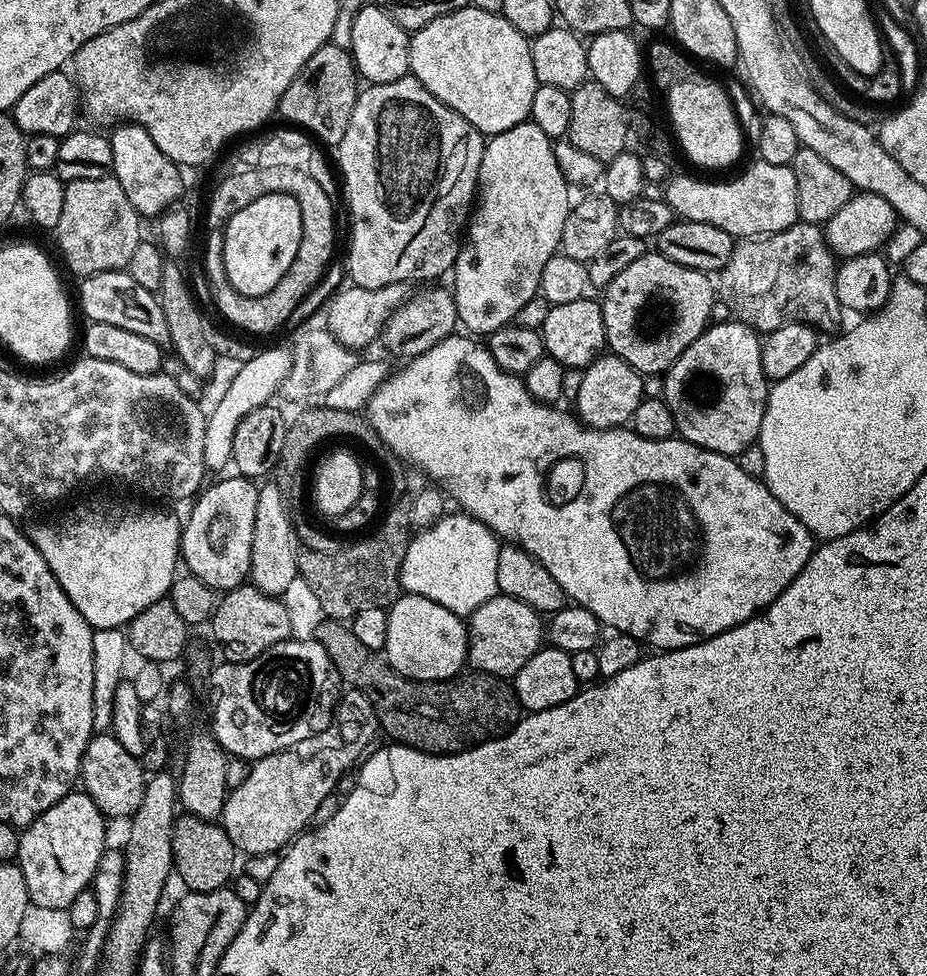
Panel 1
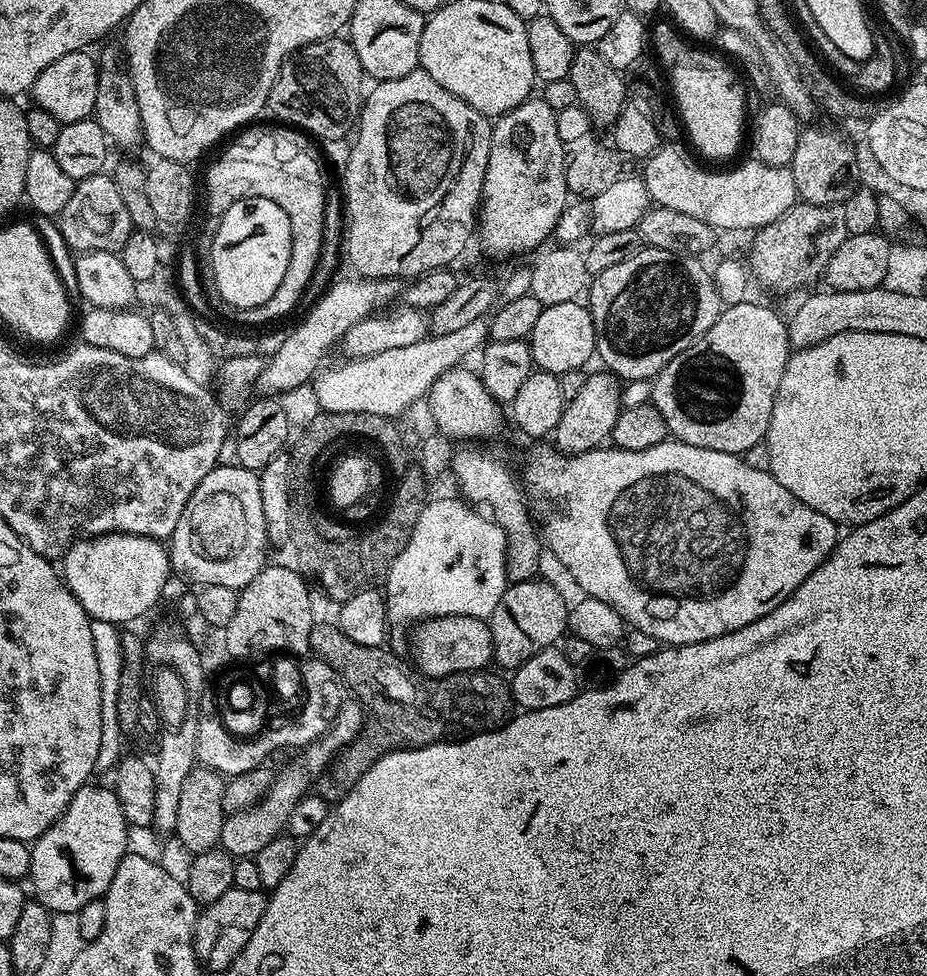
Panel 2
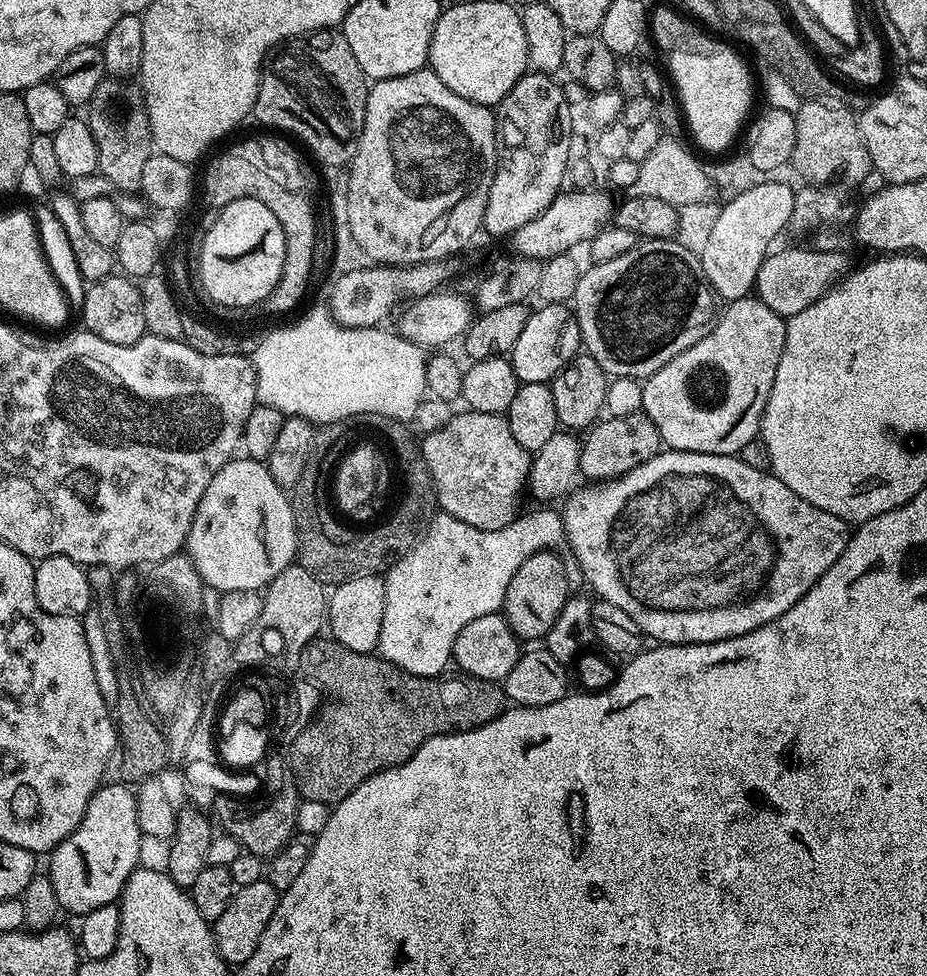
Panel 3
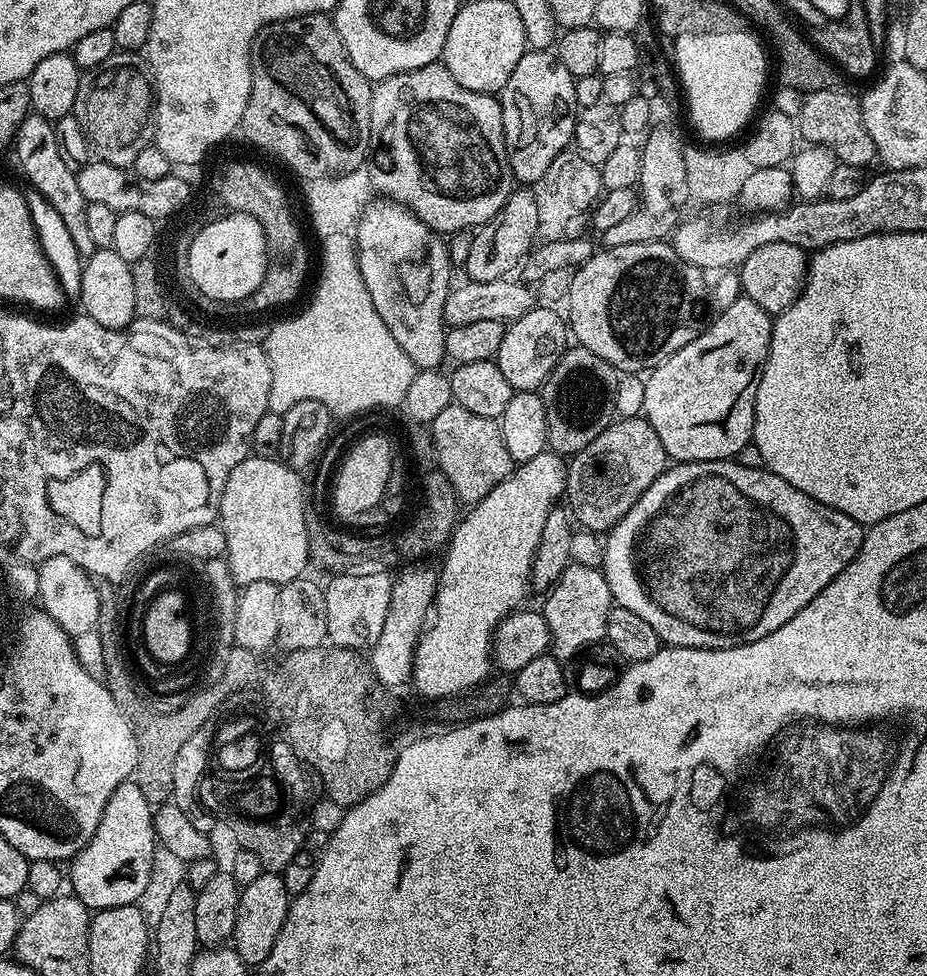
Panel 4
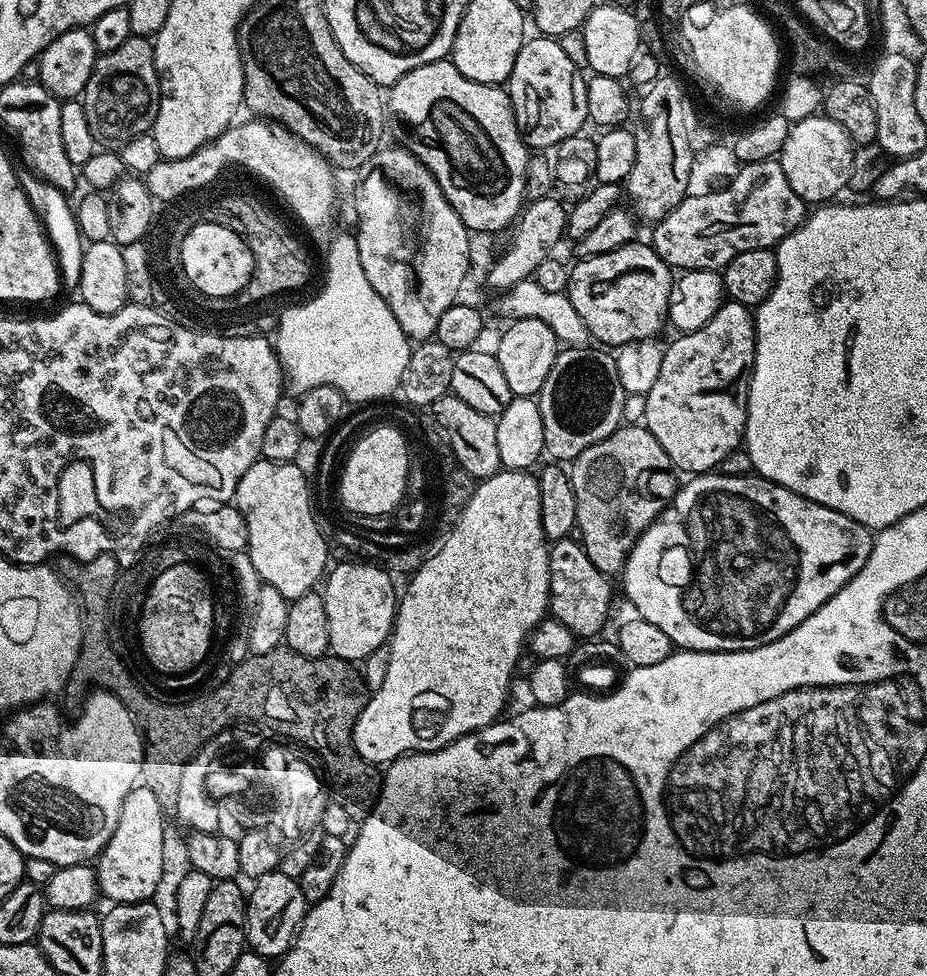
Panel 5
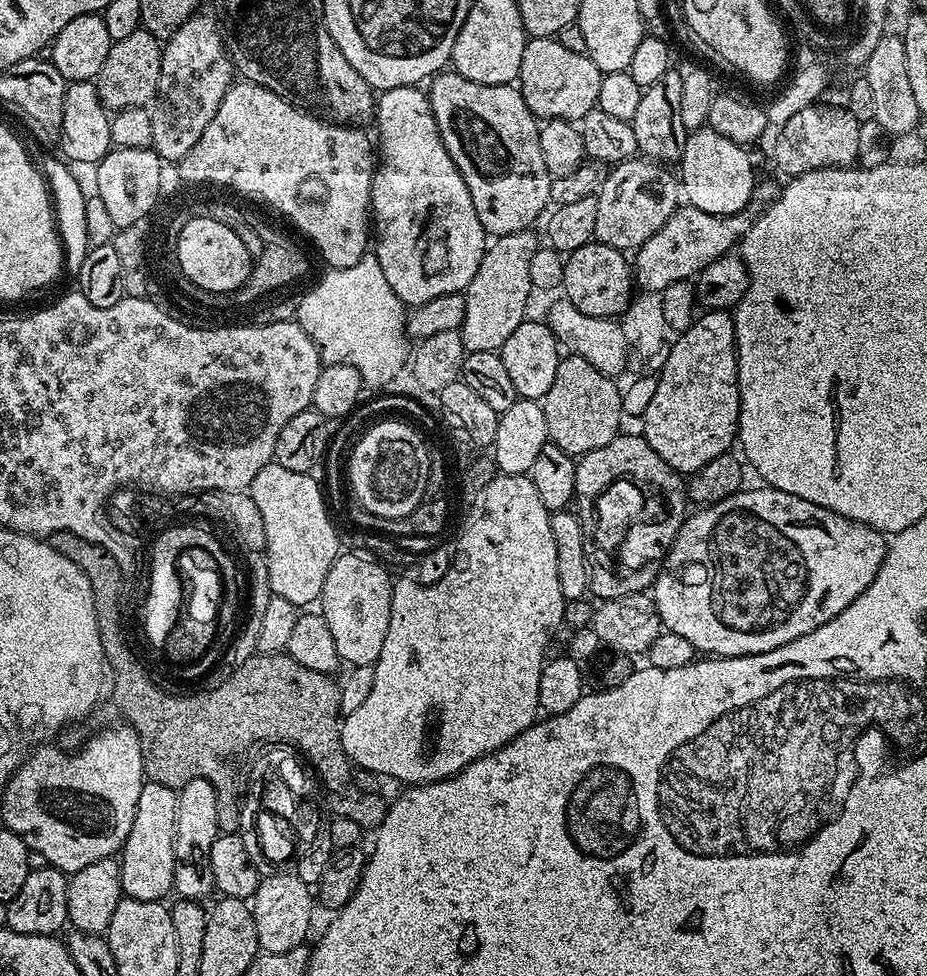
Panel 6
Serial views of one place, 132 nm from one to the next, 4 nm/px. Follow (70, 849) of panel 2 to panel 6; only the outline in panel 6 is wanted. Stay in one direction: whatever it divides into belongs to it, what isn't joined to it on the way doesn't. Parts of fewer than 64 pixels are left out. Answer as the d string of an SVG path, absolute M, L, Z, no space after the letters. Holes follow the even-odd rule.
M145 783L142 794L138 794L138 810L134 814L134 826L126 838L124 847L118 853L120 864L121 890L130 900L159 900L172 892L174 882L174 834L176 833L176 815L178 814L178 792L175 787L167 784Z

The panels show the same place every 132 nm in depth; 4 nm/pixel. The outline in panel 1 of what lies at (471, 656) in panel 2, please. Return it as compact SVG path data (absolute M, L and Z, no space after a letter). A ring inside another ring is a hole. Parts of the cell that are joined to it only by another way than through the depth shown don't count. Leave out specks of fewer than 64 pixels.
M402 594L387 609L385 660L407 680L451 680L468 664L467 623L446 606L418 594Z

